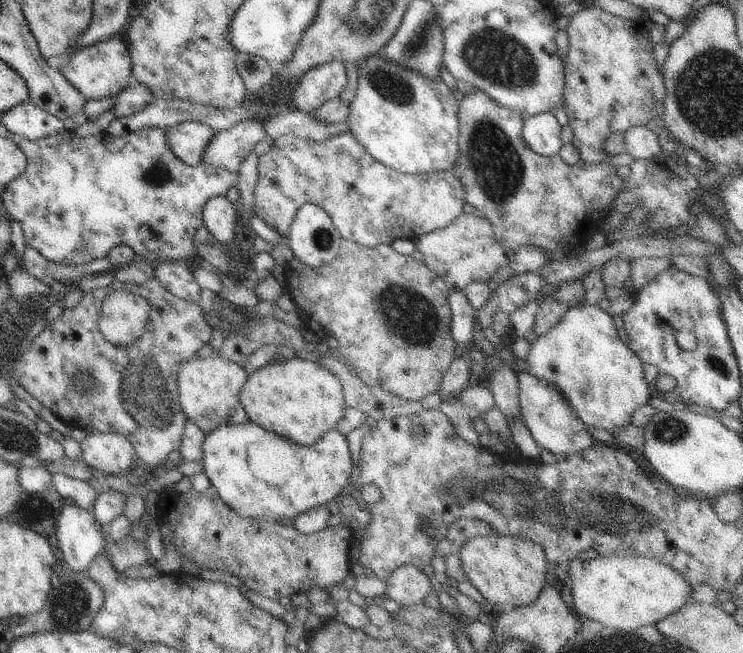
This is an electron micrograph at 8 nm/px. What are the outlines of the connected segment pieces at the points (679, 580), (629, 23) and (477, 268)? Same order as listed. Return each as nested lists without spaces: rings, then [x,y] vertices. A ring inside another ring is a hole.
[[[603,557],[594,560],[577,558],[569,565],[574,612],[582,620],[593,621],[612,629],[631,632],[677,612],[687,604],[691,585],[676,570],[659,561],[643,557]]]
[[[588,7],[582,9],[581,12],[576,13],[571,19],[570,25],[568,26],[567,33],[570,41],[570,49],[568,56],[564,59],[565,66],[563,72],[565,75],[565,86],[563,91],[563,104],[564,110],[568,116],[568,125],[574,131],[574,147],[578,149],[580,153],[581,160],[586,165],[602,165],[606,164],[612,166],[614,169],[620,168],[622,166],[631,166],[634,164],[635,159],[632,156],[625,154],[622,155],[609,155],[605,150],[605,143],[611,135],[616,133],[626,133],[628,130],[635,127],[646,127],[655,117],[663,115],[664,100],[667,94],[666,86],[663,80],[663,75],[661,70],[658,69],[656,65],[656,60],[653,52],[653,45],[650,42],[650,32],[648,32],[648,20],[644,17],[638,20],[626,20],[626,18],[613,16],[604,12],[600,8]]]
[[[462,212],[445,228],[424,234],[414,243],[424,257],[423,264],[442,280],[449,291],[463,291],[475,281],[489,283],[491,277],[511,262],[510,258],[515,254],[514,251],[508,251],[499,244],[490,222],[474,213]]]

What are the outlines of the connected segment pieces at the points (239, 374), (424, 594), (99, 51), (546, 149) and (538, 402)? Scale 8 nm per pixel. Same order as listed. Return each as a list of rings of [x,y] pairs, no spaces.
[[[214,353],[209,358],[200,358],[195,355],[179,365],[177,375],[177,392],[180,409],[184,412],[187,421],[196,424],[204,435],[210,435],[223,425],[240,425],[249,422],[245,409],[240,405],[239,395],[244,387],[248,375],[236,362],[221,358]]]
[[[412,564],[400,566],[386,584],[385,596],[403,608],[424,604],[426,598],[434,593],[428,576]]]
[[[119,36],[108,41],[101,41],[90,47],[78,49],[59,72],[76,88],[86,99],[98,100],[104,96],[117,98],[127,87],[134,83],[132,64],[128,44],[120,40]]]
[[[550,112],[524,118],[522,130],[524,143],[539,156],[557,154],[563,146],[560,136],[561,126]]]
[[[525,370],[519,374],[517,380],[521,420],[537,445],[549,450],[557,458],[567,458],[582,453],[593,444],[592,436],[573,412],[573,407],[552,384],[528,375]]]

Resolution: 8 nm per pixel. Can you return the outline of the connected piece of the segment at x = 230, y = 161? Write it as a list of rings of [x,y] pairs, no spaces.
[[[245,119],[212,138],[206,148],[203,163],[238,173],[242,162],[266,136],[260,119]]]

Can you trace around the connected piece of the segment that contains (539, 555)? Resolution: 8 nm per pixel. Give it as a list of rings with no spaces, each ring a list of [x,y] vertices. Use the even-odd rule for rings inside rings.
[[[513,535],[478,536],[466,542],[458,556],[467,579],[488,603],[506,610],[533,604],[546,586],[547,562],[540,545]]]

